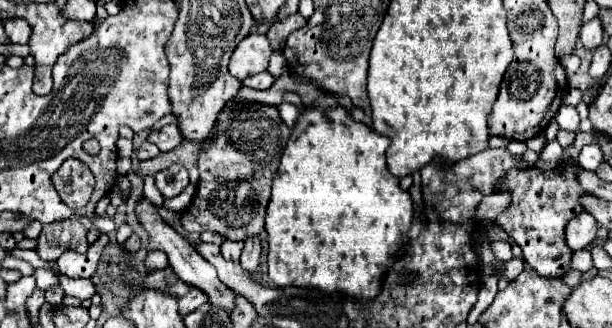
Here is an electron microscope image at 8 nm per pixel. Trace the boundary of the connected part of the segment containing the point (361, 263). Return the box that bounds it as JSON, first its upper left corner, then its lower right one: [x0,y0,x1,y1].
[266,107,414,301]

